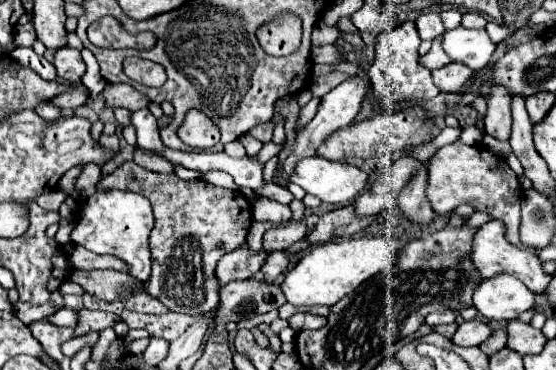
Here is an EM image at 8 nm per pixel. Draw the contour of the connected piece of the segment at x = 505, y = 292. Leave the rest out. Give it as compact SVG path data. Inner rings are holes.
M511 275L481 279L473 293L473 305L489 321L511 321L535 305L535 295Z

